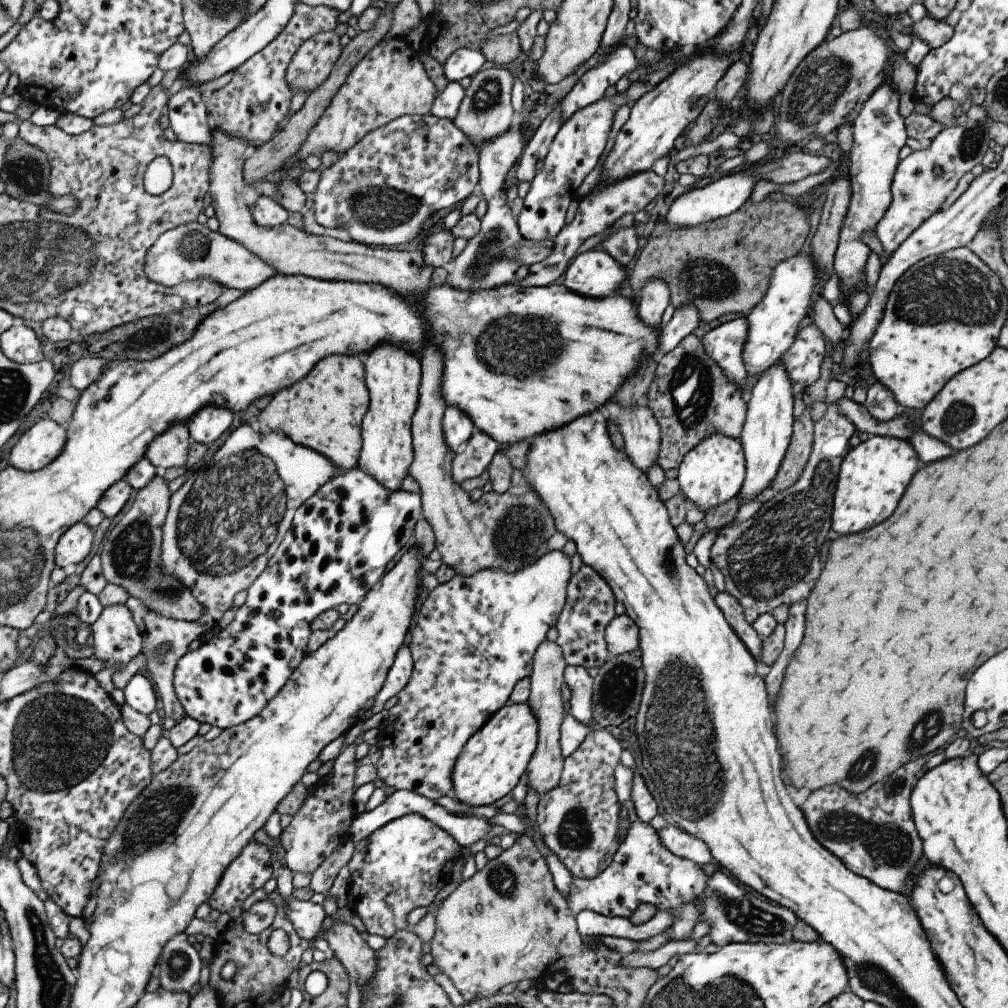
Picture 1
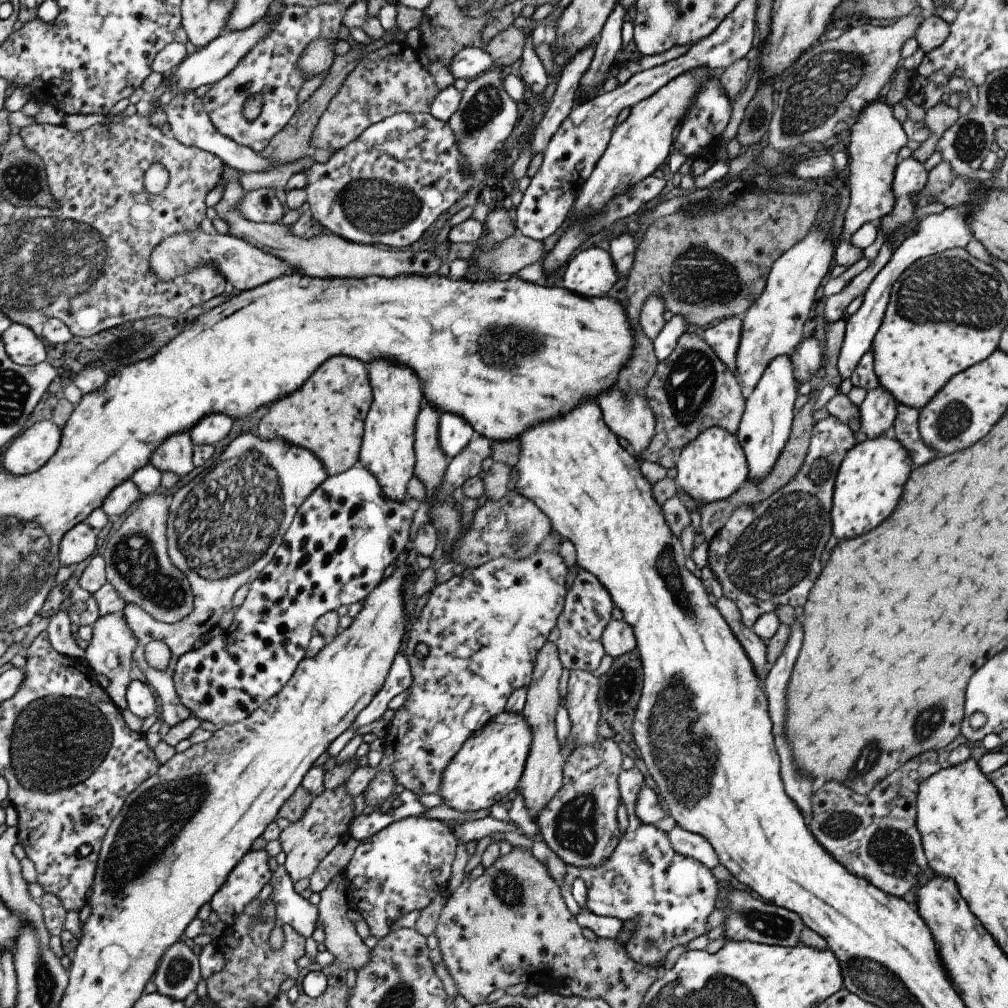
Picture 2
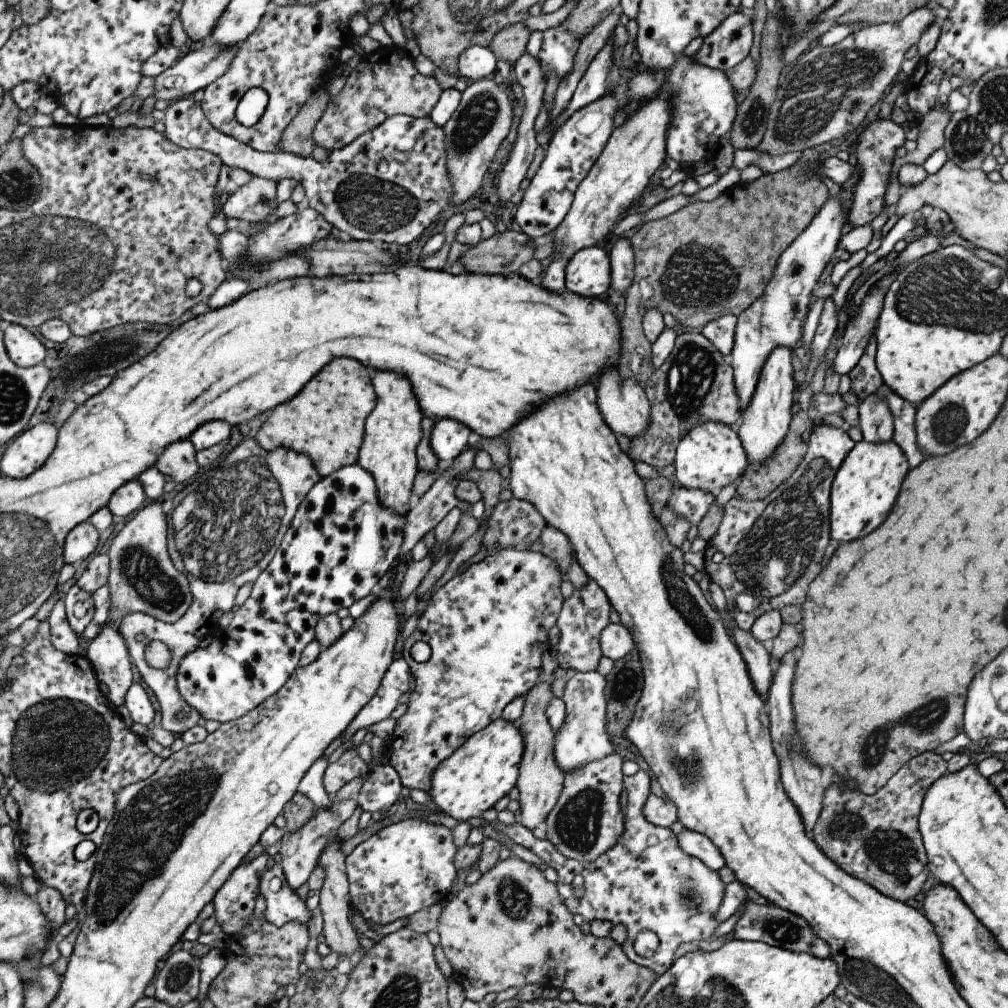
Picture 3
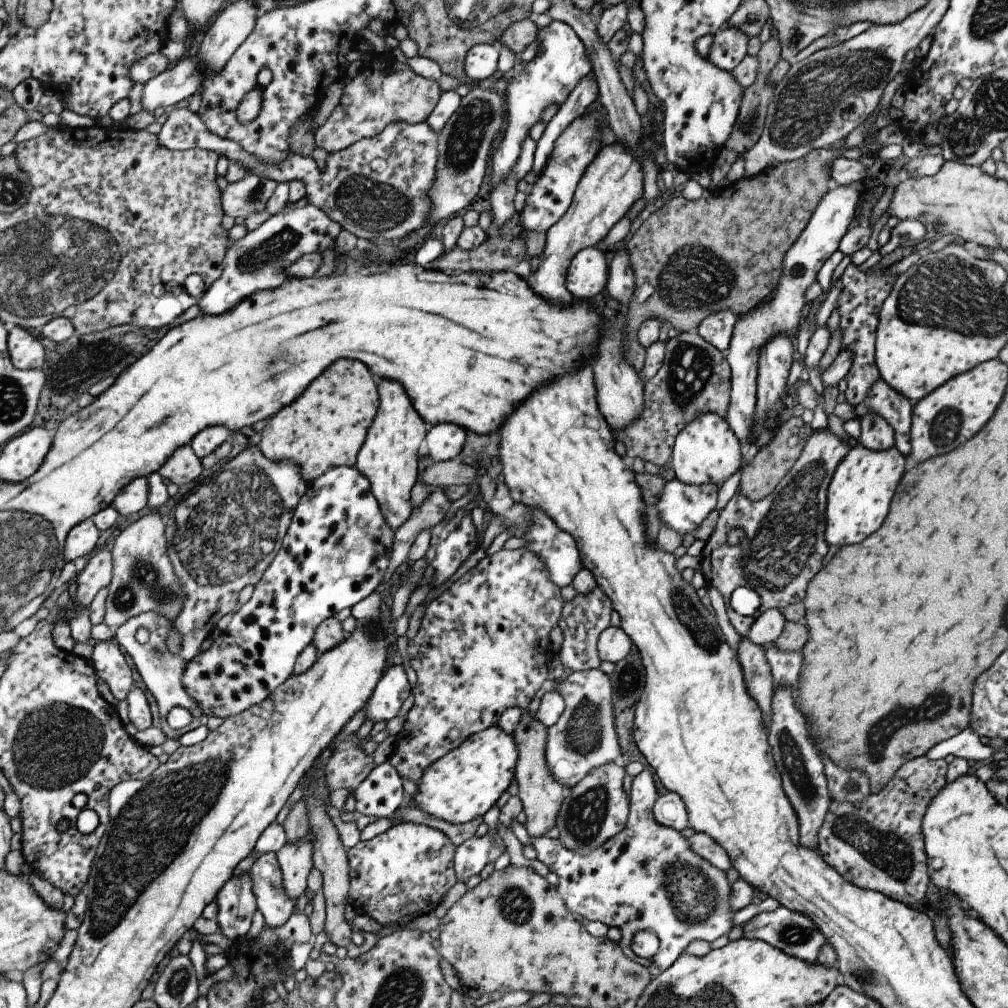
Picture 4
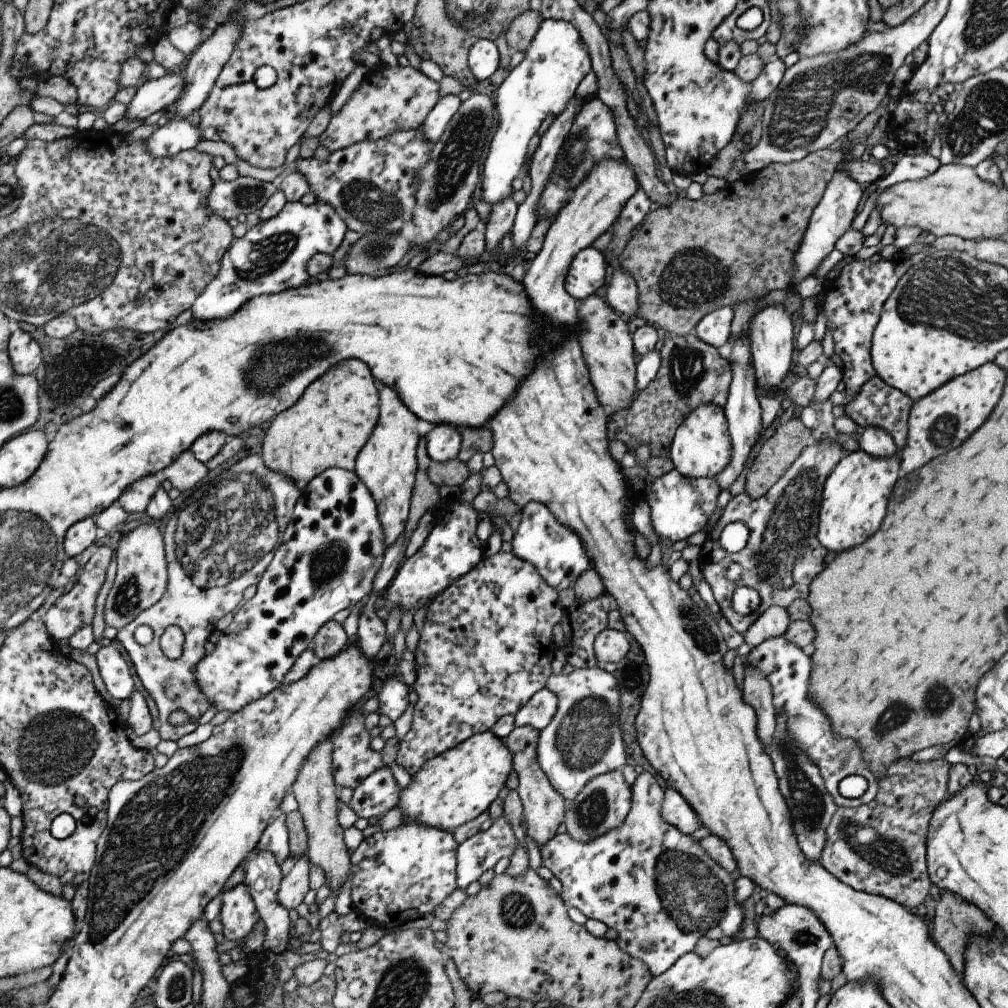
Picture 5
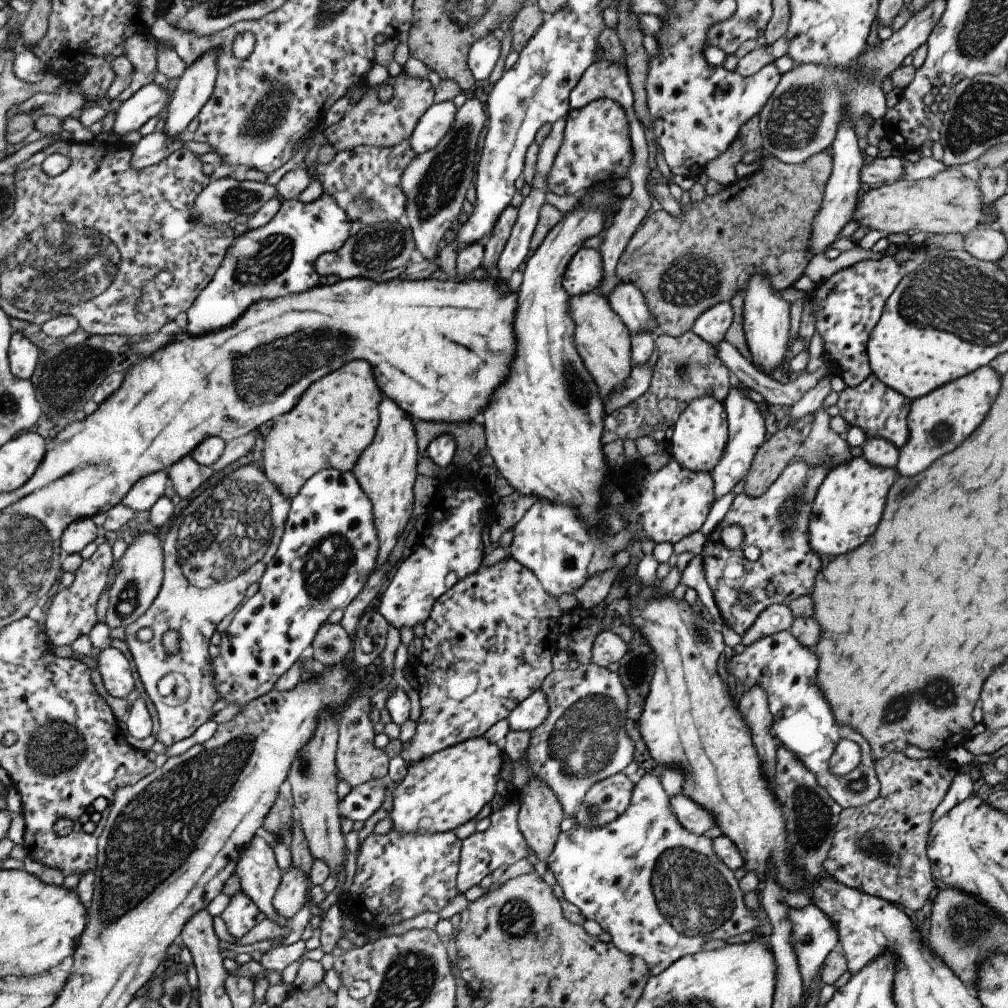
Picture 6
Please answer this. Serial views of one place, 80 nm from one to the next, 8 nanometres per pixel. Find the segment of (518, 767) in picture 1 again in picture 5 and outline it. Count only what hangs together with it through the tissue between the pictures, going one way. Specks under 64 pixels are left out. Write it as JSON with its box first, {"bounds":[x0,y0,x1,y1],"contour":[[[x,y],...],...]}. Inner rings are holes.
{"bounds":[395,731,512,831],"contour":[[[491,731],[475,733],[461,741],[457,746],[426,760],[421,768],[414,775],[411,775],[411,782],[400,790],[399,800],[395,807],[400,808],[405,814],[405,823],[415,821],[420,825],[442,831],[447,830],[447,828],[455,828],[468,820],[473,820],[479,813],[487,810],[489,804],[497,798],[497,792],[503,788],[505,778],[511,769],[512,754],[509,752],[505,740],[500,739]]]}

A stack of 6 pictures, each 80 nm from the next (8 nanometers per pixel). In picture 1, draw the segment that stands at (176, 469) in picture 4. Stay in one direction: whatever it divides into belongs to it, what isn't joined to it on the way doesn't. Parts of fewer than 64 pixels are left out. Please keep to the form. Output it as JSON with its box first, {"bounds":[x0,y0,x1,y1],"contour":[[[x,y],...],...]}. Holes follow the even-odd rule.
{"bounds":[144,424,190,470],"contour":[[[171,424],[165,432],[161,432],[145,452],[144,458],[157,470],[183,466],[187,462],[190,437],[185,424]]]}

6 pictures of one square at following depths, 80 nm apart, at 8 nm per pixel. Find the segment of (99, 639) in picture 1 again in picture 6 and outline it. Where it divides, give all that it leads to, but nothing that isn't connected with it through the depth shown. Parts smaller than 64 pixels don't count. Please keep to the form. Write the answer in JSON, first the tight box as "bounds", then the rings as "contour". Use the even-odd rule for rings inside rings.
{"bounds":[96,647,133,698],"contour":[[[105,647],[97,654],[96,661],[104,689],[115,698],[125,698],[133,690],[133,676],[123,654]]]}

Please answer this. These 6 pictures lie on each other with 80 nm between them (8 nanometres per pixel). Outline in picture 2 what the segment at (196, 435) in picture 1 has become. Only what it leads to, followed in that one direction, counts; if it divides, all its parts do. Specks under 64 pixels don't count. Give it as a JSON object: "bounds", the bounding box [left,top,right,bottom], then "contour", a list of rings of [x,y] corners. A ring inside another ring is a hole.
{"bounds":[188,414,233,446],"contour":[[[207,414],[188,432],[193,446],[209,446],[221,441],[229,433],[233,422],[225,414]]]}

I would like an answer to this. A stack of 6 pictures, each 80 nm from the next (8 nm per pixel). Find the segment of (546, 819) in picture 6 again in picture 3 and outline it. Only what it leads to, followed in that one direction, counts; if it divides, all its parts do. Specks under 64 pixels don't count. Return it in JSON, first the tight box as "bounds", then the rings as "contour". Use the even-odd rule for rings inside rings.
{"bounds":[515,648,564,832],"contour":[[[550,648],[543,652],[543,656],[541,656],[542,678],[524,696],[524,706],[517,721],[519,734],[523,737],[523,754],[521,754],[515,784],[517,791],[519,791],[519,823],[531,832],[534,828],[543,826],[547,814],[553,810],[553,806],[563,790],[564,774],[555,766],[555,760],[551,756],[554,731],[545,718],[545,708],[547,708],[549,700],[554,698],[551,693],[551,682],[554,680],[553,670],[558,667],[554,656],[555,652]]]}

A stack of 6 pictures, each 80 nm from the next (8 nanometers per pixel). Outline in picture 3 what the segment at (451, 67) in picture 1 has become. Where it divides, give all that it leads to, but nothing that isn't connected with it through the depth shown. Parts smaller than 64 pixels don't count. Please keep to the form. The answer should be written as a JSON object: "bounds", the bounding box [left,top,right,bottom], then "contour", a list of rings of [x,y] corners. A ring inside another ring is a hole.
{"bounds":[457,46,497,83],"contour":[[[469,46],[457,58],[457,77],[467,83],[487,77],[496,77],[497,60],[488,47]]]}

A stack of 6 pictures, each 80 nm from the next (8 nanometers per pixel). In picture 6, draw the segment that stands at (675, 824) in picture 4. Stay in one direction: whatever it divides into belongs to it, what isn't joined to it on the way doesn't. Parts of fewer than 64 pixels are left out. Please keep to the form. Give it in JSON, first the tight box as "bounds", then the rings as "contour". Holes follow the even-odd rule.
{"bounds":[668,793,714,835],"contour":[[[683,793],[668,796],[668,807],[677,822],[687,831],[694,835],[703,834],[704,830],[714,826],[712,816],[697,806]]]}

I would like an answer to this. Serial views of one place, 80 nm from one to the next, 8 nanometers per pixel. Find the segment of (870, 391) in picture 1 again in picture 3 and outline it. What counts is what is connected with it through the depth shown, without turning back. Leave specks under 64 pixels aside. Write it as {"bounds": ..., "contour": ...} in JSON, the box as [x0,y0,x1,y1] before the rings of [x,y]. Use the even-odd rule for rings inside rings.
{"bounds":[857,392,892,444],"contour":[[[880,392],[869,394],[857,407],[862,441],[879,444],[892,440],[892,418]]]}

